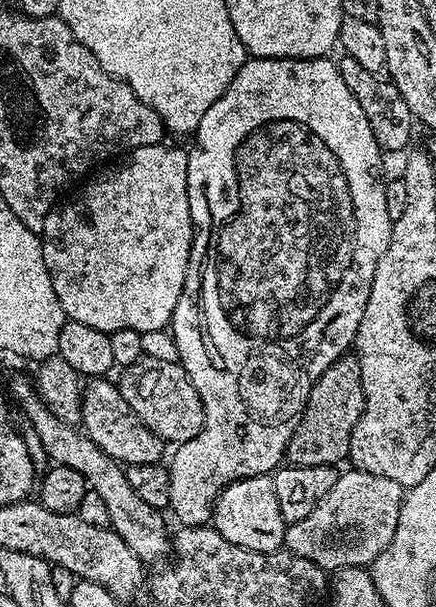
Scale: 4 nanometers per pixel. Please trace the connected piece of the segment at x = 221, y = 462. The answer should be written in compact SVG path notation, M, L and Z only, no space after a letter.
M251 57L240 68L240 72L236 72L236 76L232 80L232 84L228 84L228 88L220 96L220 100L216 100L216 104L212 104L212 108L208 108L208 112L204 112L204 116L200 120L198 129L192 135L194 147L189 147L186 159L188 160L188 208L192 216L192 224L194 225L194 243L190 249L190 259L188 260L188 268L186 269L186 279L184 280L184 288L180 300L174 309L172 319L172 333L176 340L176 348L178 349L178 361L181 362L184 369L188 372L188 376L192 380L192 384L196 388L196 392L200 392L200 400L204 404L204 420L206 421L202 431L192 440L181 443L177 447L178 450L174 454L174 459L168 462L170 471L170 479L172 480L172 500L170 501L169 513L175 514L179 518L182 526L205 526L214 517L214 502L220 496L220 492L228 484L232 484L241 478L251 478L257 474L270 474L279 469L283 465L286 445L292 436L292 432L296 428L296 424L300 420L300 416L306 411L306 401L312 392L312 388L316 384L318 377L324 372L324 368L332 365L337 358L342 357L354 345L354 337L360 328L360 316L364 316L364 304L368 304L368 292L372 288L372 276L376 276L376 264L380 260L380 256L384 256L384 252L390 243L390 228L392 220L388 216L388 208L386 207L386 182L382 178L382 170L378 165L384 158L383 151L379 150L376 144L376 136L372 136L372 128L368 124L368 116L364 116L364 108L360 108L360 104L356 104L356 96L352 96L352 92L348 92L348 84L344 84L344 76L340 76L337 65L331 61L329 57L324 58L255 58Z

